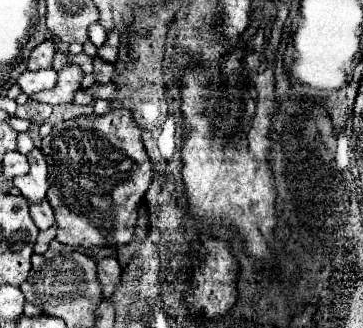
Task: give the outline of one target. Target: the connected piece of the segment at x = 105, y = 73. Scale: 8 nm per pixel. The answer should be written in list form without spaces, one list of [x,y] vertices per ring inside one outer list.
[[[95,56],[93,60],[95,60],[95,70],[93,70],[95,80],[97,80],[99,84],[107,84],[107,82],[111,82],[113,76],[115,76],[115,64],[105,62],[105,60],[101,60],[99,56]]]

